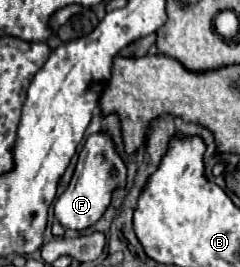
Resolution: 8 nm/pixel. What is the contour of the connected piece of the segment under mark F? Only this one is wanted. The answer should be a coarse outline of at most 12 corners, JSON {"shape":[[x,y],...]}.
{"shape":[[105,130],[79,152],[55,218],[93,226],[125,188],[127,168]]}

